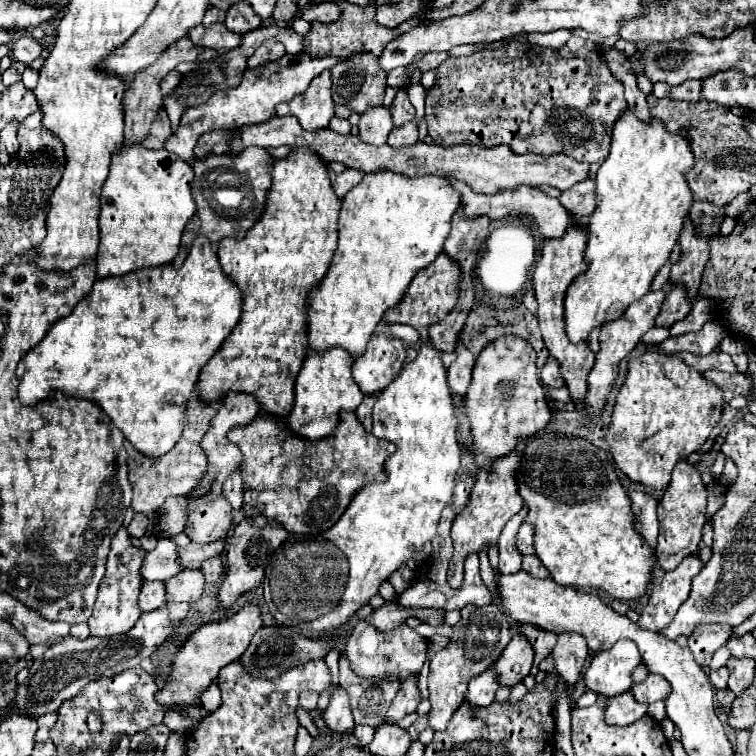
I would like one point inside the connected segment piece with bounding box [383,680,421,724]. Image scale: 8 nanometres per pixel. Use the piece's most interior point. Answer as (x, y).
(407, 699)

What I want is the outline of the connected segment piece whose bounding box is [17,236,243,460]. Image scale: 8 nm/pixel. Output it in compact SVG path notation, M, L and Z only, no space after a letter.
M205 236L195 238L189 256L179 270L169 264L97 280L93 290L75 306L75 310L67 318L57 320L45 340L19 362L19 402L35 406L55 392L95 402L137 452L151 460L159 460L179 440L185 424L185 404L195 390L199 370L237 326L241 300L239 288L223 276L217 254Z

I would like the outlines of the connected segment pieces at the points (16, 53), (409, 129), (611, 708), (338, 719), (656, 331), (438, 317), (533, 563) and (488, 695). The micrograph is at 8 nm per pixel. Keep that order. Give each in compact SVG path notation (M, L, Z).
M21 36L15 44L13 44L13 50L11 50L11 56L13 60L17 62L23 62L23 64L31 64L35 58L39 58L43 52L43 46L31 38L31 36Z
M415 122L411 124L405 124L403 128L393 128L391 130L391 136L387 140L389 146L393 148L401 148L401 146L411 146L417 142L417 126Z
M621 692L605 702L605 720L613 726L629 726L631 722L643 718L647 714L647 706L639 704L631 692Z
M339 686L335 688L335 694L331 698L329 708L323 714L325 726L335 734L353 734L355 722L351 716L351 708L347 704L347 692L343 692Z
M655 326L655 328L651 328L645 336L643 336L643 344L659 344L663 338L667 338L669 336L669 330L667 328L659 328L659 326Z
M441 254L433 264L429 264L429 268L425 268L423 272L419 272L413 278L413 282L411 282L407 294L403 296L401 304L397 304L395 310L391 308L391 312L385 312L383 320L387 324L407 324L407 326L413 326L415 330L443 322L445 316L457 304L459 280L461 280L459 266L447 254Z
M525 556L523 558L523 570L535 578L551 578L547 568L543 568L543 564L539 564L537 556Z
M483 672L483 674L475 676L475 680L469 682L467 692L465 692L465 700L471 702L473 706L489 706L493 702L497 688L499 686L495 684L495 674Z

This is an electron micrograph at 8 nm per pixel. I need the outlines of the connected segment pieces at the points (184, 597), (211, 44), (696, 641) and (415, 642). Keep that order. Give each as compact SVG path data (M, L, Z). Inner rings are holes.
M181 570L173 578L165 582L167 592L167 604L179 604L179 602L195 602L201 598L205 580L199 570Z
M213 24L213 26L195 26L189 32L189 40L197 48L213 48L213 50L233 50L241 44L241 36L227 30L225 24Z
M699 624L689 636L689 650L693 652L695 662L707 668L713 652L731 638L731 632L733 630L727 628L727 624Z
M357 620L349 630L349 638L345 644L345 656L351 664L351 670L361 678L377 678L377 680L397 680L417 676L427 660L427 640L421 638L413 628L401 624L391 632L379 632L365 620Z

